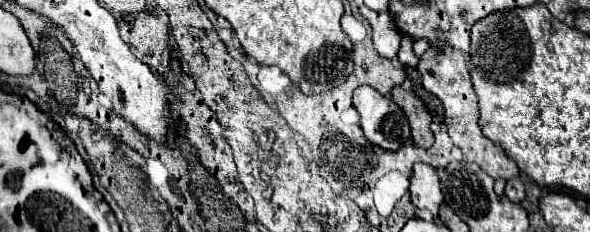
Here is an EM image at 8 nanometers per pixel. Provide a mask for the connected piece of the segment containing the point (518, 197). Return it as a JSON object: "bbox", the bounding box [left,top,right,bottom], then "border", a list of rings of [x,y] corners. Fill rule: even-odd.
{"bbox":[505,177,525,203],"border":[[[519,177],[509,179],[509,181],[507,181],[507,187],[505,187],[505,195],[509,197],[509,201],[521,203],[521,201],[525,199],[525,187],[523,187],[523,181],[521,181]]]}

